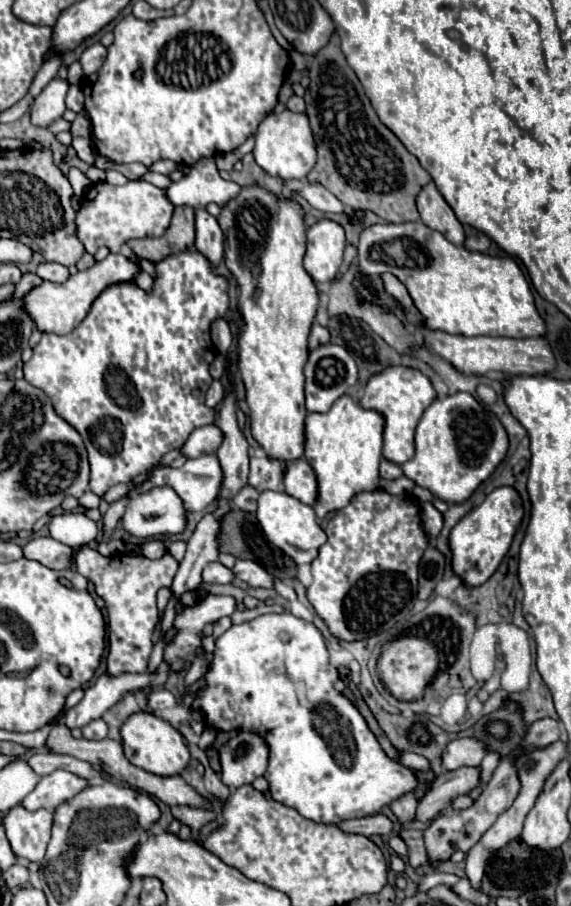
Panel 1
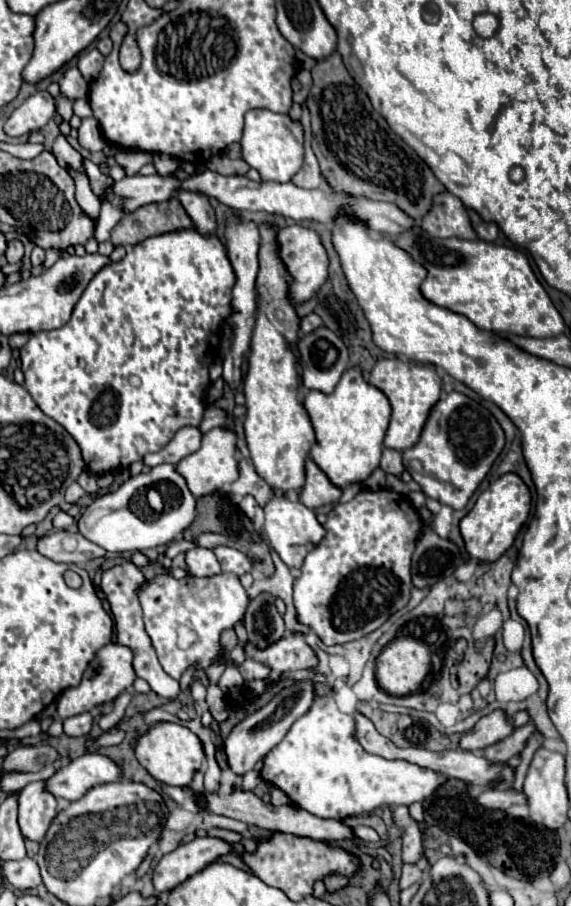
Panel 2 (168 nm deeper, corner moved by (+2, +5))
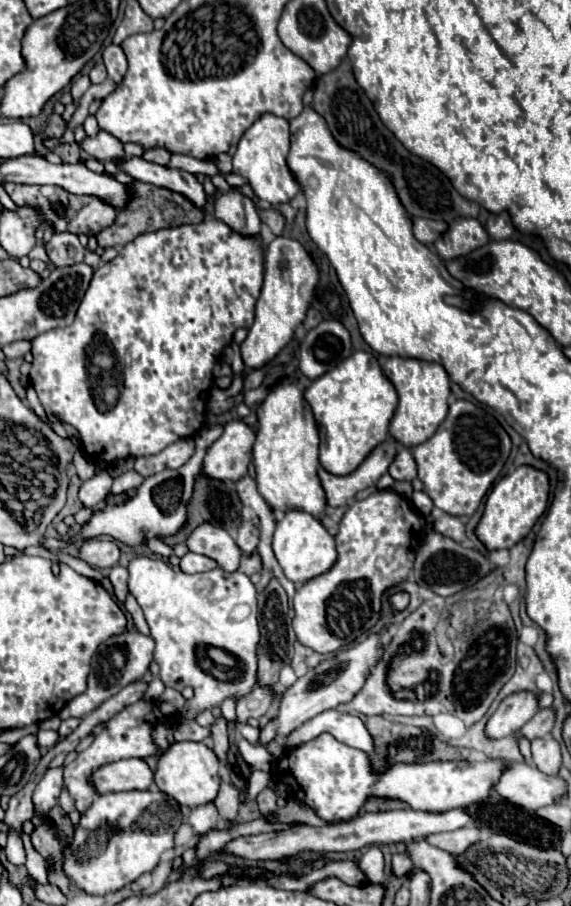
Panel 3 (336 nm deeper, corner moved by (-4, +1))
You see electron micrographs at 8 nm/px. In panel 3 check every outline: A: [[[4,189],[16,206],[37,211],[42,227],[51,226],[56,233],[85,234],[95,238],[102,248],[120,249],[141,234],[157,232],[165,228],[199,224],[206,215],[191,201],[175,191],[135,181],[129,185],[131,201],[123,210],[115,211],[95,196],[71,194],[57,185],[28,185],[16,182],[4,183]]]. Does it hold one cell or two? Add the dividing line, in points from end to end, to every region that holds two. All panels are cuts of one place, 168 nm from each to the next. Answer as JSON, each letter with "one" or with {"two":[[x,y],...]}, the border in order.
{"A":{"two":[[117,211],[111,223],[95,238]]}}

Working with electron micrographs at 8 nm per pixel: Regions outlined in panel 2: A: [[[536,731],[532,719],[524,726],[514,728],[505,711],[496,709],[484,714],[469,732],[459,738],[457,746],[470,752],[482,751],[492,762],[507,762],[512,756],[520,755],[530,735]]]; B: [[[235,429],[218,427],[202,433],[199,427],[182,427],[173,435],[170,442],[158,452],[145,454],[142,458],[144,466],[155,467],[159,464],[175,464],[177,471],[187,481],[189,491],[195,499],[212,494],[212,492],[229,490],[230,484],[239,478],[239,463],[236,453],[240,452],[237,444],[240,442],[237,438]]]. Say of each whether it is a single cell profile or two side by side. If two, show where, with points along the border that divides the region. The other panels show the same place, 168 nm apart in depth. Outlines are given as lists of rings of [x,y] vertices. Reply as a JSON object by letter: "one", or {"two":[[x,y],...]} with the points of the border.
{"A":{"two":[[514,728],[508,735],[481,750]]},"B":{"two":[[203,433],[200,439],[200,446],[183,457],[176,465]]}}

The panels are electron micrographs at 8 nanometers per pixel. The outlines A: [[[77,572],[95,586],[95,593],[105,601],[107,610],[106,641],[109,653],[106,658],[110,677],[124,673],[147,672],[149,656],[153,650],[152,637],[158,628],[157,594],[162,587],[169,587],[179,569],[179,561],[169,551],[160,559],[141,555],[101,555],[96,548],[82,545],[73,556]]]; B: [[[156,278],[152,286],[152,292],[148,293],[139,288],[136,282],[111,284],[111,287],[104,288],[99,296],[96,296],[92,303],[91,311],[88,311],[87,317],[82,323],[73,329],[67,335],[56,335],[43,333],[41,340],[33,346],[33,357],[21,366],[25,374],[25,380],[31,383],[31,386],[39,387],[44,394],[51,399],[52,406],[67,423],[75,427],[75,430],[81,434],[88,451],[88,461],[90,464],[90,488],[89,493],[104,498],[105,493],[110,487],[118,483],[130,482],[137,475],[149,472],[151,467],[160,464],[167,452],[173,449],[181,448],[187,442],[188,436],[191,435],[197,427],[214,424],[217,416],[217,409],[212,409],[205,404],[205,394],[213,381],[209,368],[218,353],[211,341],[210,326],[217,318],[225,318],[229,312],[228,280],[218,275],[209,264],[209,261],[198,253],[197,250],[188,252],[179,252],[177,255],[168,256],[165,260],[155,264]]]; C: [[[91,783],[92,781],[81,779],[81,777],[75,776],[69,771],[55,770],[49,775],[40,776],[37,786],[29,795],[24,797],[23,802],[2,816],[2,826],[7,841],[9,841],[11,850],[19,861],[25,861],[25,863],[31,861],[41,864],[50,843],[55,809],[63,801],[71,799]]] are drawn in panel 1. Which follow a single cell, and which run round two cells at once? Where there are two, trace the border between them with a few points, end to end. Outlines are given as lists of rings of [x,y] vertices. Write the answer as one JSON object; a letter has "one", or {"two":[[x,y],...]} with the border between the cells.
{"A":"one","B":"one","C":{"two":[[19,804],[22,804],[31,811],[42,807],[53,812]]}}

